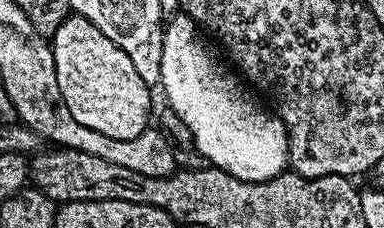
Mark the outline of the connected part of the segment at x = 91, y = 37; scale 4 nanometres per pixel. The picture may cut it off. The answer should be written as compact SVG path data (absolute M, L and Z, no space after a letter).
M71 16L56 28L52 36L54 63L56 64L56 84L60 88L62 102L72 112L76 124L104 132L112 140L136 140L151 125L151 87L140 80L136 64L116 43L108 40L96 24L86 18Z

